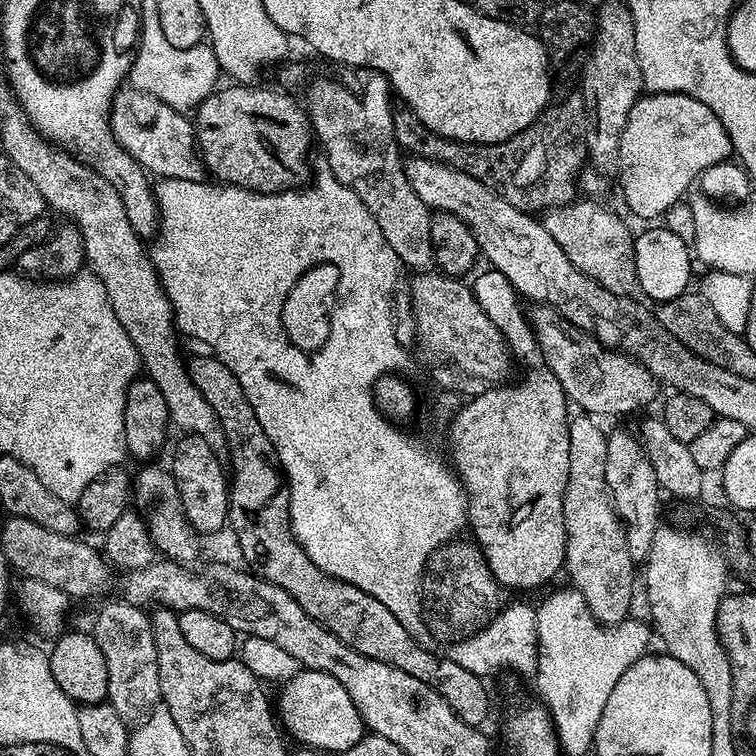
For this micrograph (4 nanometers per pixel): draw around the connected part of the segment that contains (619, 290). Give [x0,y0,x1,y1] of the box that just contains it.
[542,202,640,297]

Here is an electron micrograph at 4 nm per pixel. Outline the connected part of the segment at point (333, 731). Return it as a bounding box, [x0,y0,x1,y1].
[282,670,366,754]

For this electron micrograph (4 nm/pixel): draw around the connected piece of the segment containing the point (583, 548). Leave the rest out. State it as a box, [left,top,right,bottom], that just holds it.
[562,414,634,626]

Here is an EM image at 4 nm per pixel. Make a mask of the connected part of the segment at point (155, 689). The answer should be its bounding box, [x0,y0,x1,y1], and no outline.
[90,598,161,726]

